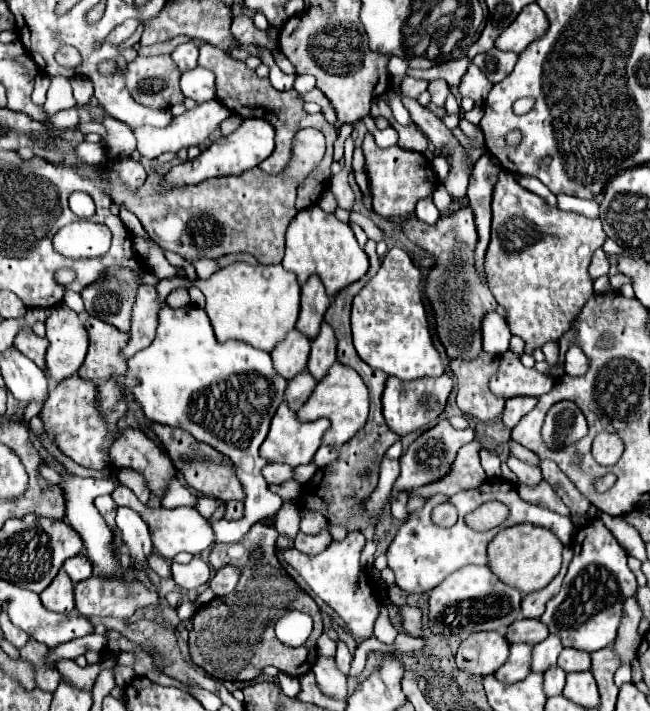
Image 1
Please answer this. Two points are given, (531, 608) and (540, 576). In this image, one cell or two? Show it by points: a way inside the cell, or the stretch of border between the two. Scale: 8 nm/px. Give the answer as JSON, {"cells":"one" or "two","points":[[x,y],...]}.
{"cells":"two","points":[[521,597],[527,596],[532,592],[537,592],[538,590],[542,590],[542,588],[545,588],[560,573],[560,570]]}

